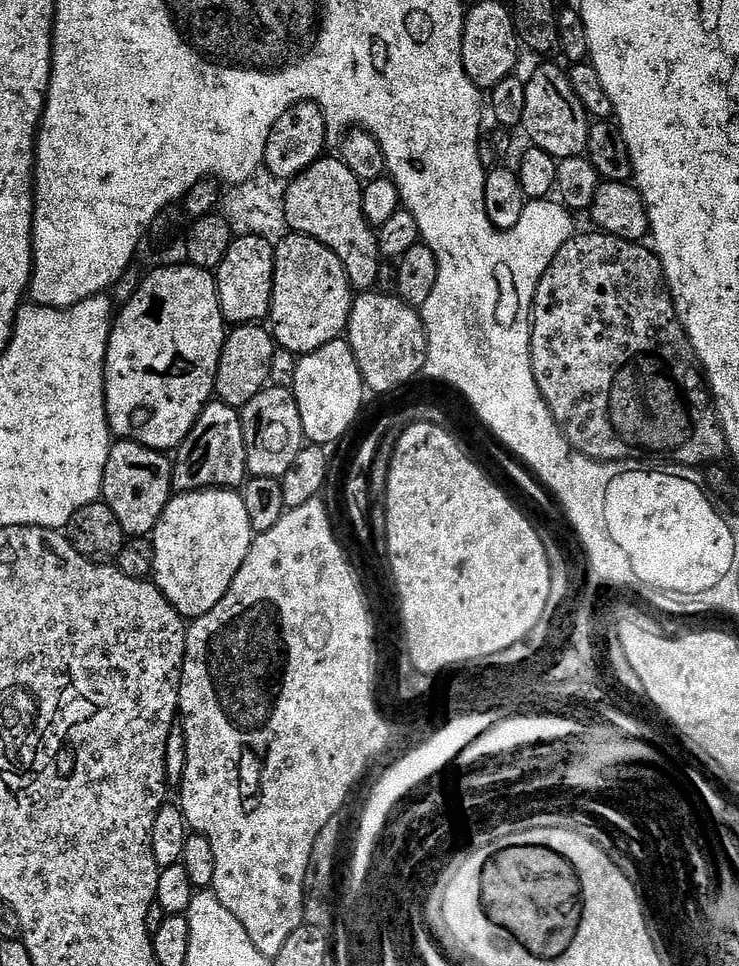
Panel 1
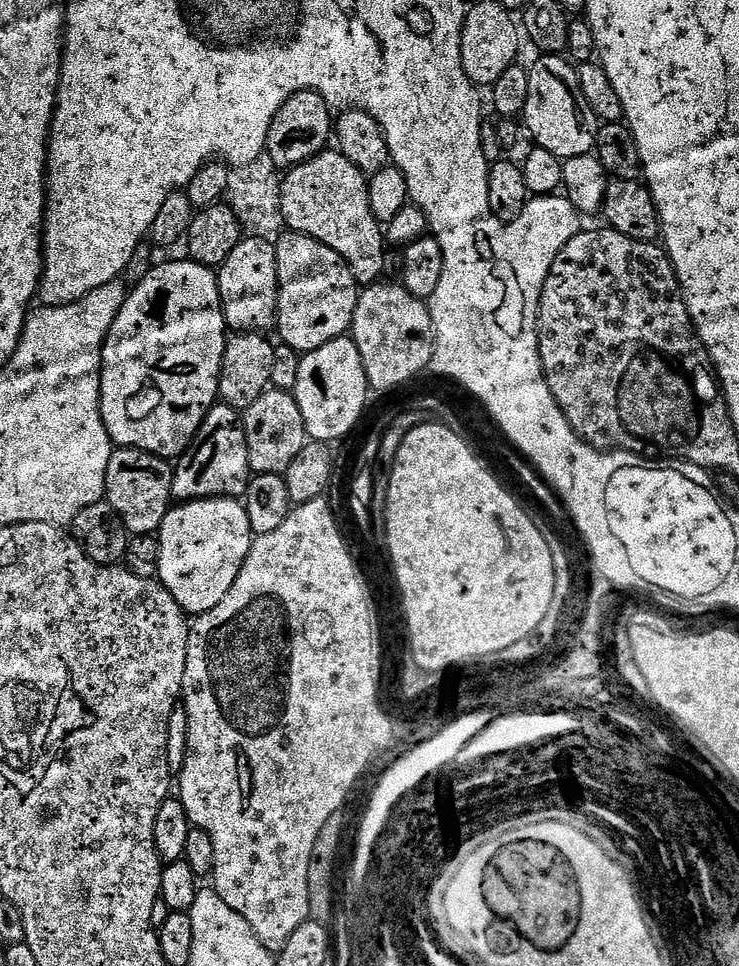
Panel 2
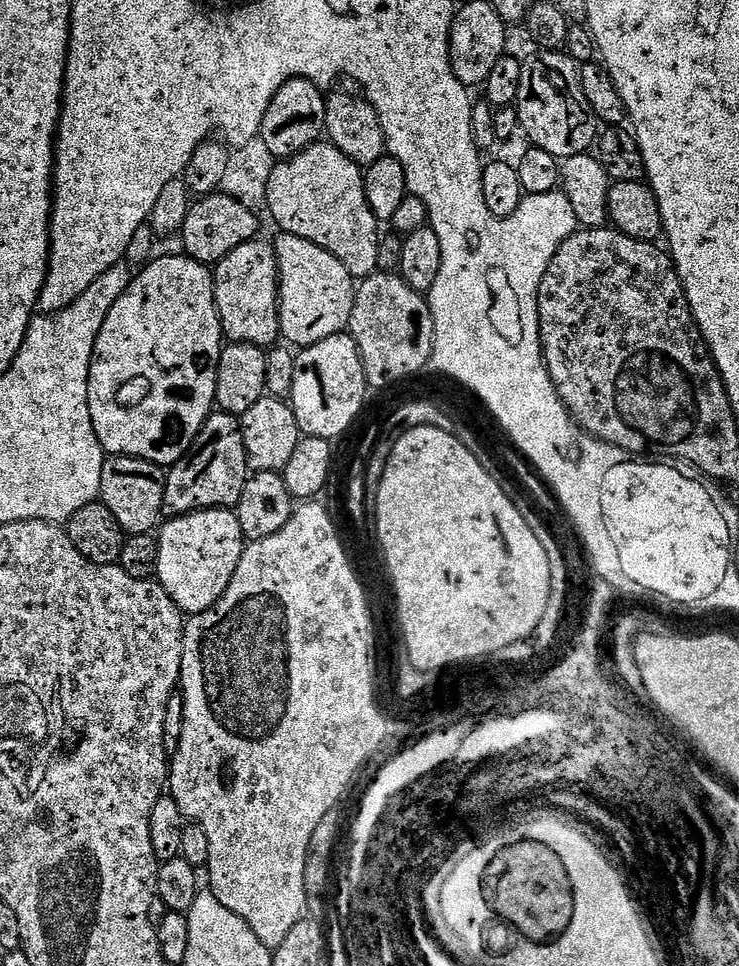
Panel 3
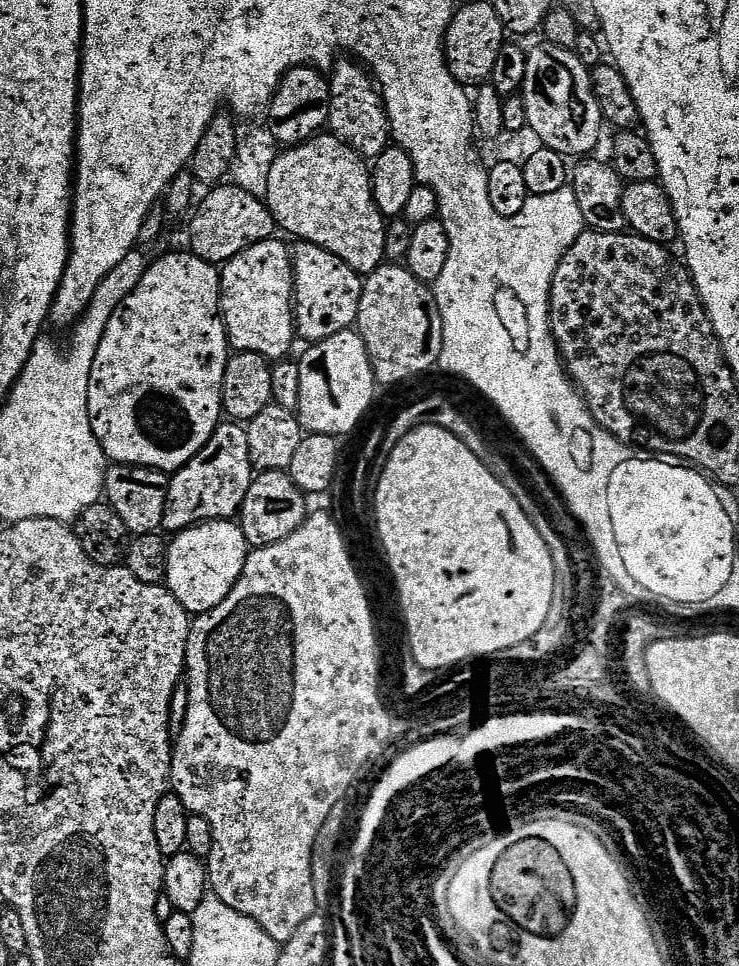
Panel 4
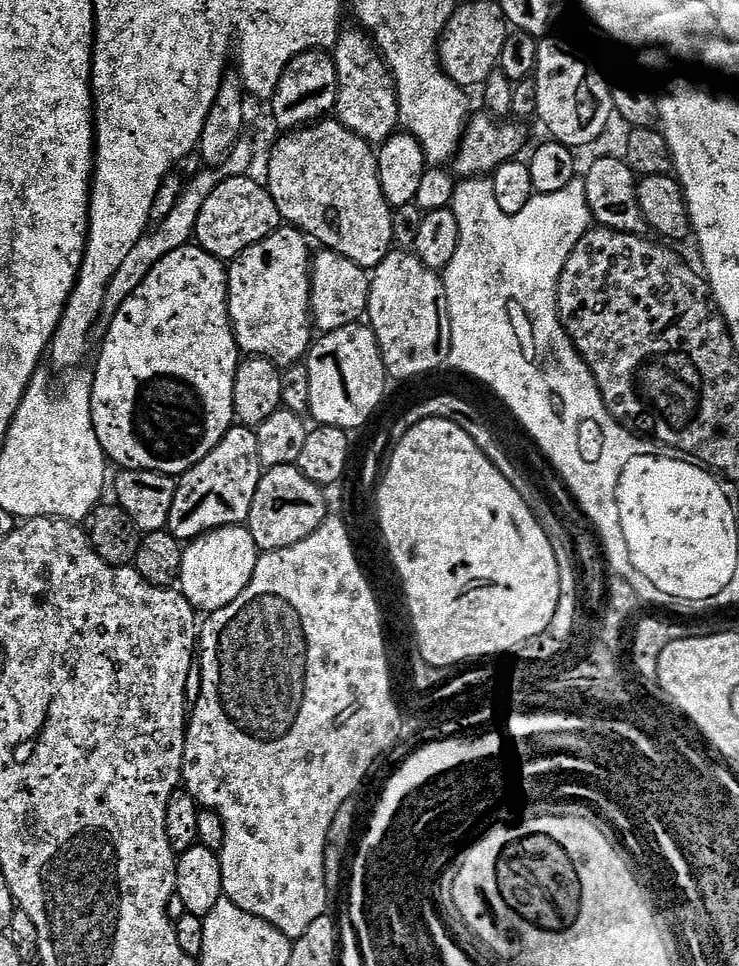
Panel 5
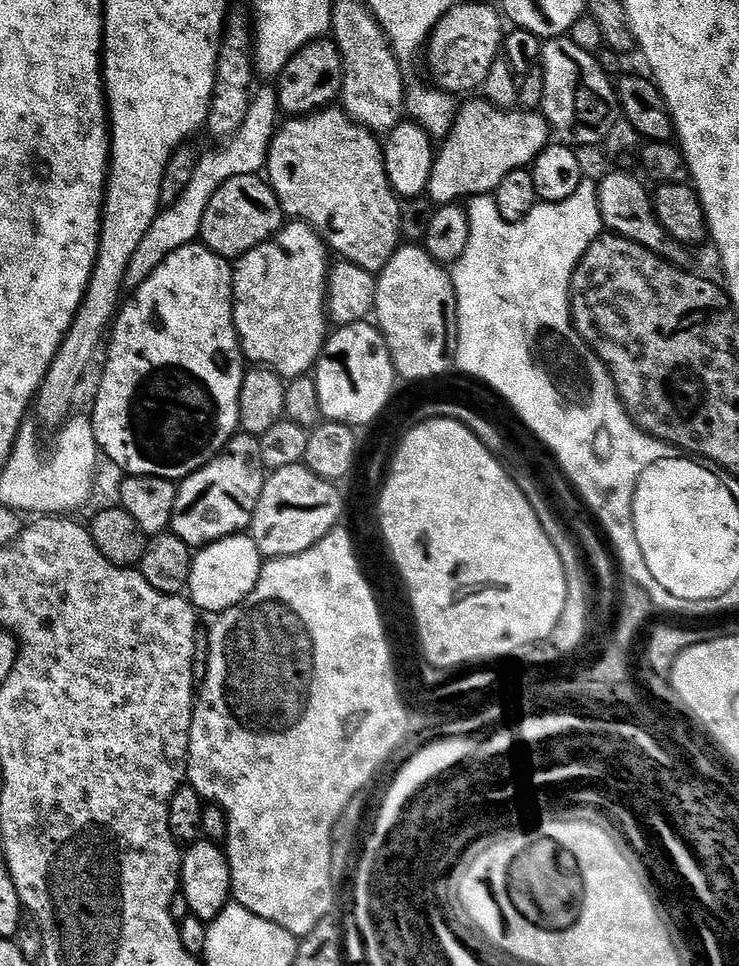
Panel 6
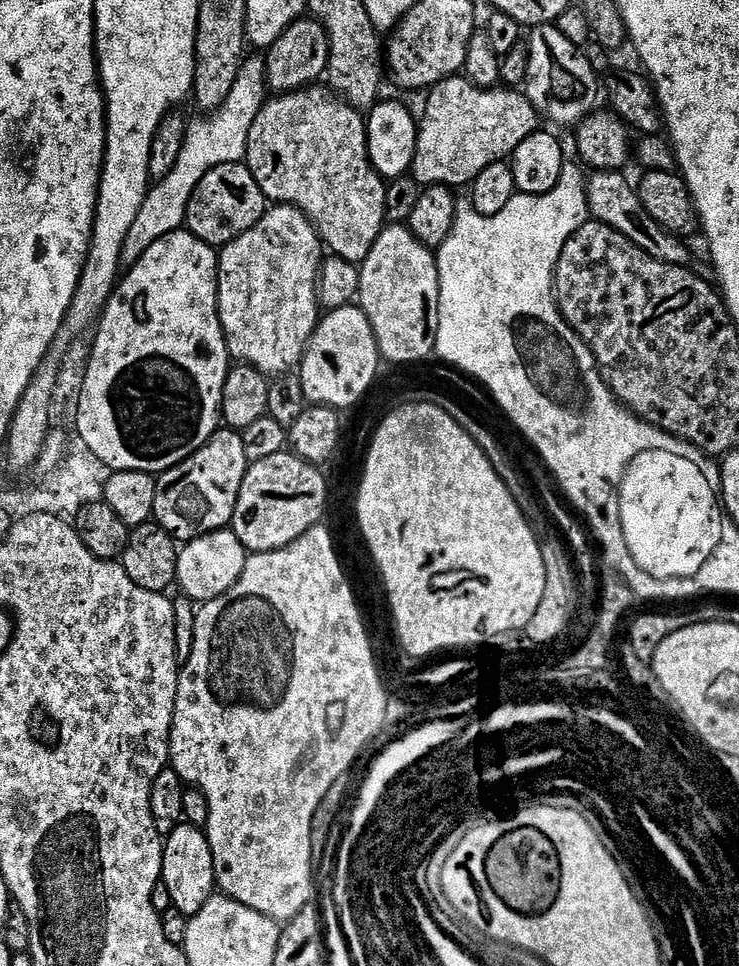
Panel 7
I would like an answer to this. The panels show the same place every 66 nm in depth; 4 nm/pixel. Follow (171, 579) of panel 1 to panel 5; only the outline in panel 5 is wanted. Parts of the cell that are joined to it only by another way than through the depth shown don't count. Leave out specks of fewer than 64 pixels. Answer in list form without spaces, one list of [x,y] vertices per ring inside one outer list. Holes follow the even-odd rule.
[[[233,526],[203,532],[183,545],[179,561],[178,590],[192,603],[193,609],[204,608],[205,613],[218,610],[234,602],[234,598],[238,598],[238,594],[248,585],[257,555],[256,543],[247,527]]]

